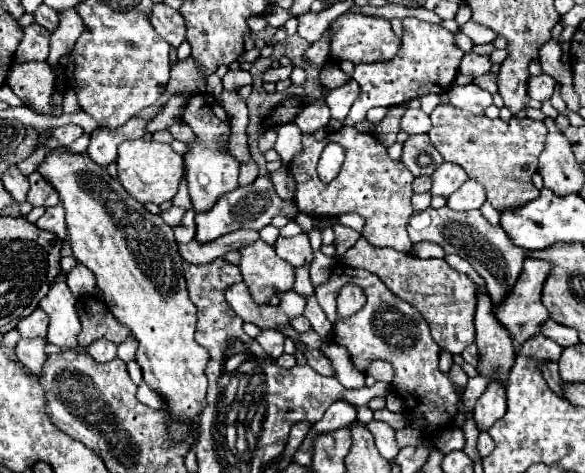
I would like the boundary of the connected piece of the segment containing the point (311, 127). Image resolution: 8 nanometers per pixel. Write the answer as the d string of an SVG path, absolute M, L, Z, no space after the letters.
M323 98L313 100L309 104L305 104L299 114L295 116L295 124L301 128L301 132L305 134L313 134L315 130L327 126L331 114L329 114L329 106L323 106Z

